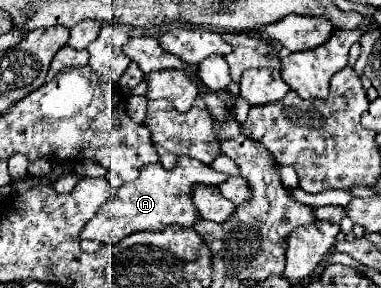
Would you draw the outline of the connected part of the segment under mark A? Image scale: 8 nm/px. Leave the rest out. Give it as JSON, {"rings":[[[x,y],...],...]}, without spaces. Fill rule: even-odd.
{"rings":[[[180,158],[174,170],[164,170],[162,164],[144,166],[144,170],[134,182],[120,186],[116,190],[116,196],[96,212],[96,216],[82,228],[80,238],[98,240],[102,244],[118,244],[128,234],[140,230],[164,230],[170,224],[180,224],[184,228],[192,226],[200,218],[192,202],[192,188],[196,184],[218,186],[226,178],[226,174],[216,172],[210,166],[200,164],[192,158]]]}

